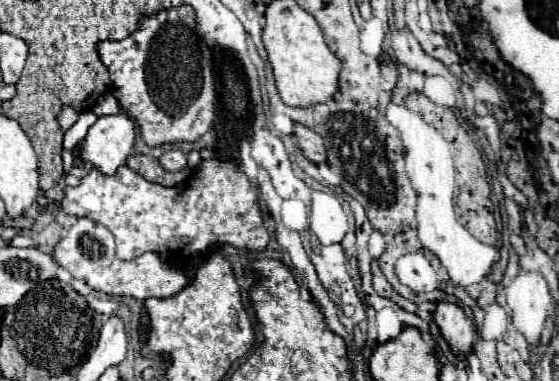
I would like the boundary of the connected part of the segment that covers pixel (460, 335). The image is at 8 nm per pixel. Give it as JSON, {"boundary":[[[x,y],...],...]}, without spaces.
{"boundary":[[[437,301],[435,311],[431,313],[433,321],[441,329],[441,335],[451,345],[453,353],[459,359],[465,359],[473,349],[475,327],[473,321],[463,313],[463,309],[449,301]]]}

